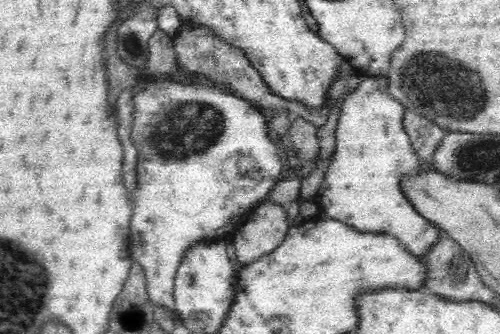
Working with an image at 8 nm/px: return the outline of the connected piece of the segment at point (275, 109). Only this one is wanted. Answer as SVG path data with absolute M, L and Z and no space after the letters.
M184 20L180 32L172 39L177 63L182 70L198 73L212 80L215 85L224 86L232 94L248 100L252 105L263 110L269 120L278 113L284 112L287 120L292 123L302 113L298 101L288 101L270 91L244 50L229 45L218 38L212 30Z

